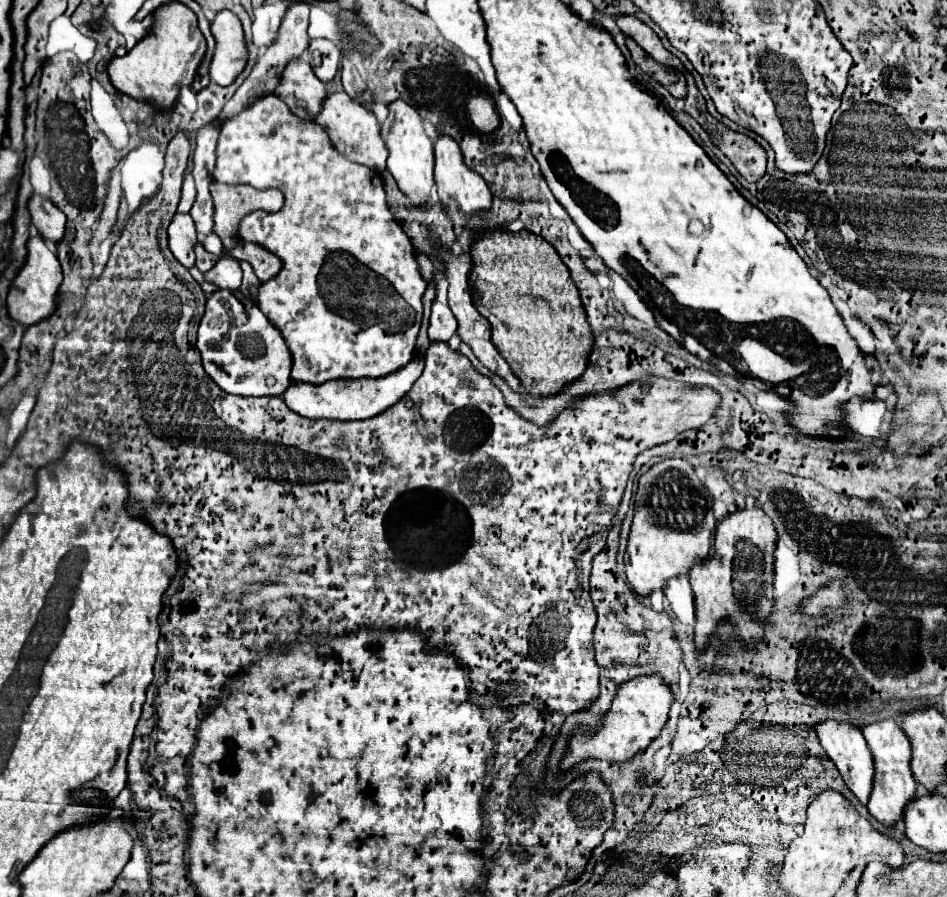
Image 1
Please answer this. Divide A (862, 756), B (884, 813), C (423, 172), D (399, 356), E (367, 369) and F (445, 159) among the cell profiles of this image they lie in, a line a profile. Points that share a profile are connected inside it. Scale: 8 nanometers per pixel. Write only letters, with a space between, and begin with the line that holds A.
A
B
C
D E
F

